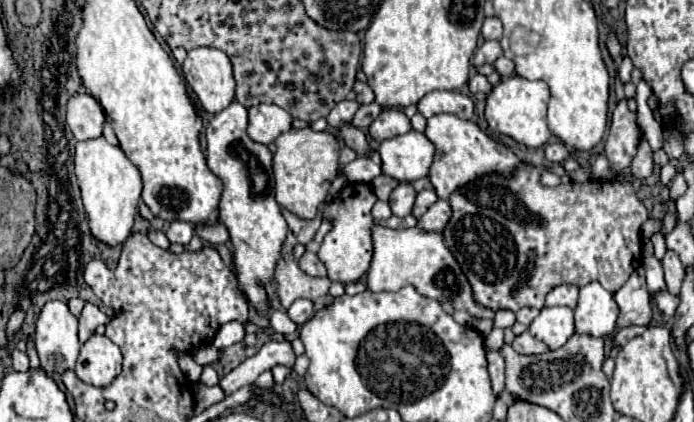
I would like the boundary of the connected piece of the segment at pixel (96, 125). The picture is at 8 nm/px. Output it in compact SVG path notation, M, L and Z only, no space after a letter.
M87 91L71 95L71 99L67 101L67 125L77 141L99 137L103 123L103 109L93 95L89 95Z

